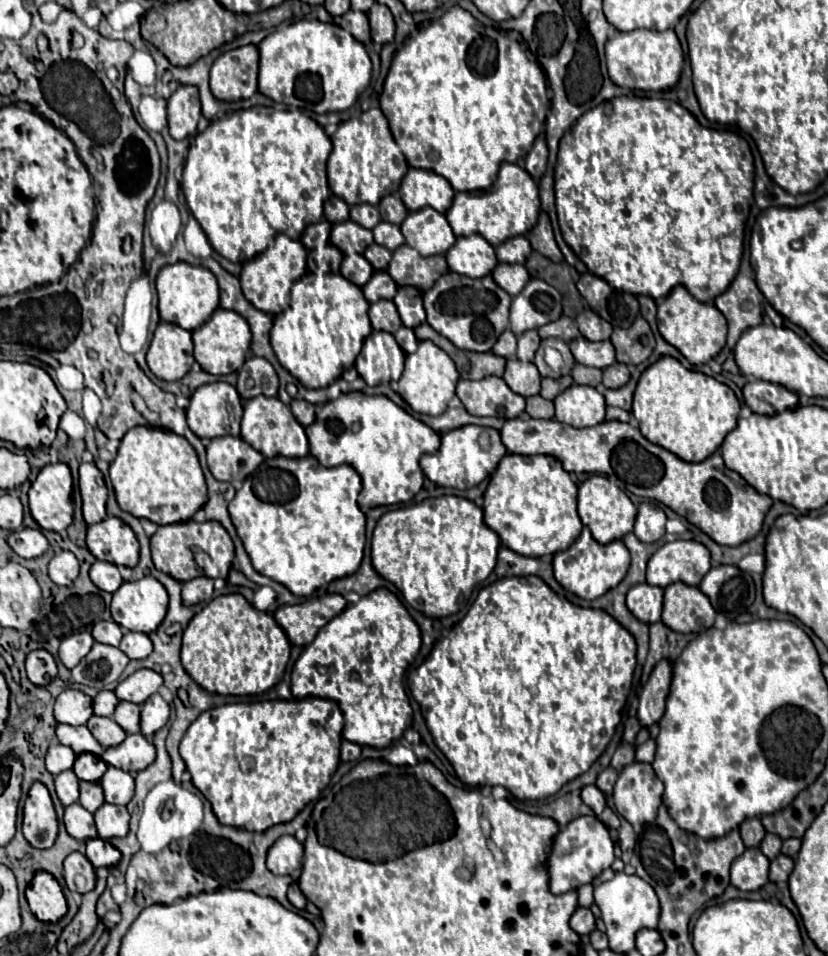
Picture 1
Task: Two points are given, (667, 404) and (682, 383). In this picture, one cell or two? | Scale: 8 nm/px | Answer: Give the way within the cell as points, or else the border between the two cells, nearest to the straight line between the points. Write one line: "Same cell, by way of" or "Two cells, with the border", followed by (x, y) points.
Same cell, by way of (673, 409)

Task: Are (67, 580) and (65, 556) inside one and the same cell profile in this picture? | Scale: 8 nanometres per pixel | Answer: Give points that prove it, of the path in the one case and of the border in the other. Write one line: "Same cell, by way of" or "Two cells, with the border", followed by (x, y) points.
Same cell, by way of (66, 581), (53, 570)

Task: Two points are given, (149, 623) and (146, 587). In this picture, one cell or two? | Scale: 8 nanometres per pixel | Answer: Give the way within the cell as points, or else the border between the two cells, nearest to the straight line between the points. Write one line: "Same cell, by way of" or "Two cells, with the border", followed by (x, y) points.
Same cell, by way of (147, 605)

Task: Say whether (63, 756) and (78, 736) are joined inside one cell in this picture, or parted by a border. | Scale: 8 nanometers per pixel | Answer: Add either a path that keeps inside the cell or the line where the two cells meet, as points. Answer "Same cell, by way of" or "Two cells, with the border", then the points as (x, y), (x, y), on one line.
Two cells, with the border (56, 739), (62, 745), (71, 747), (77, 756)

